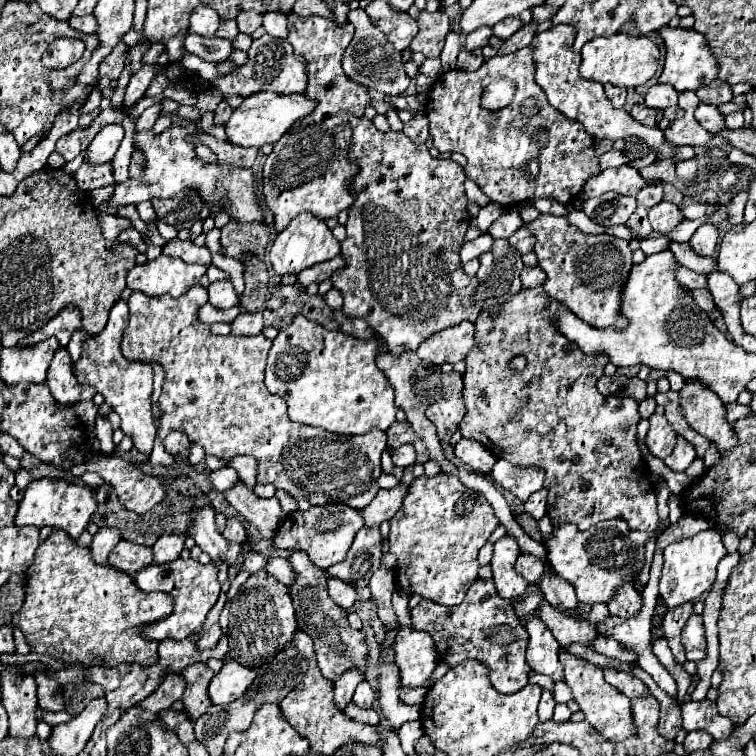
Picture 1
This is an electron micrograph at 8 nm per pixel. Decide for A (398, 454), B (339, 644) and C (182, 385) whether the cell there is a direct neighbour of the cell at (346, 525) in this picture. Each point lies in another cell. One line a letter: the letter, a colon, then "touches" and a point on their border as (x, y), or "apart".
A: apart
B: touches (308, 558)
C: touches (338, 502)

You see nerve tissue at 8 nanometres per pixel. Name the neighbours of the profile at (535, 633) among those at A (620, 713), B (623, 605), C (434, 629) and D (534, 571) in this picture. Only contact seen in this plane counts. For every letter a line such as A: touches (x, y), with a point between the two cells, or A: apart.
A: touches (561, 665)
B: apart
C: touches (525, 650)
D: apart

